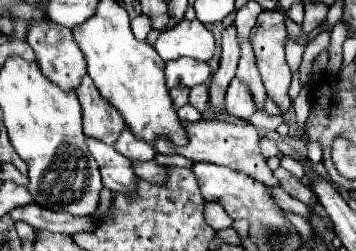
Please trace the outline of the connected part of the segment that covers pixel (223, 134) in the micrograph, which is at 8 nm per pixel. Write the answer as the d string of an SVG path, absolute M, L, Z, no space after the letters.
M181 121L187 137L189 137L189 143L185 147L177 147L171 139L165 139L165 137L157 137L153 147L157 153L163 153L163 155L183 155L191 161L211 161L211 163L217 163L217 165L225 165L225 167L231 167L239 173L245 173L265 185L279 185L277 179L273 177L271 169L267 167L265 163L265 157L261 157L259 153L259 135L255 131L253 125L249 123L223 123L223 121L197 121L197 123L189 123L189 121Z

